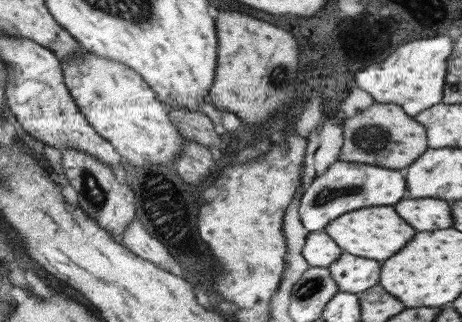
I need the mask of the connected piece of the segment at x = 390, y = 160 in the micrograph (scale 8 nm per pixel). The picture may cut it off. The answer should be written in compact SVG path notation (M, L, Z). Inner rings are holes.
M373 101L366 109L349 119L339 118L339 122L342 128L341 134L344 135L344 143L340 146L338 161L380 165L386 169L402 169L410 165L428 148L424 127L414 121L400 105L380 104ZM376 133L378 133L378 139L376 139Z

